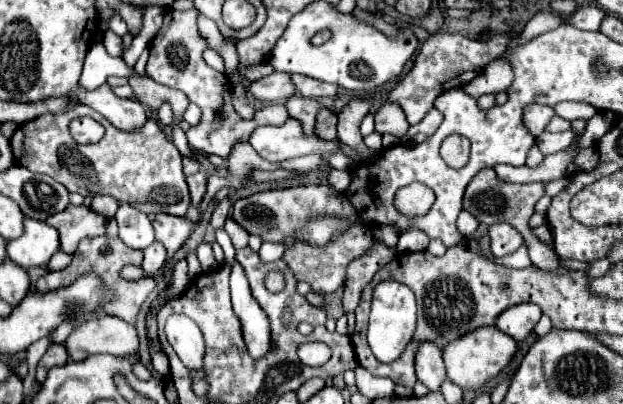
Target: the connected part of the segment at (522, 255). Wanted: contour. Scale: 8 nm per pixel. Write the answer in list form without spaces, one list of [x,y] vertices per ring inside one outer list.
[[[523,244],[519,250],[515,250],[513,254],[509,256],[503,256],[503,258],[489,258],[491,262],[495,264],[503,264],[503,266],[509,266],[509,268],[527,268],[531,266],[531,260],[529,260],[529,250],[527,250],[527,244]]]

